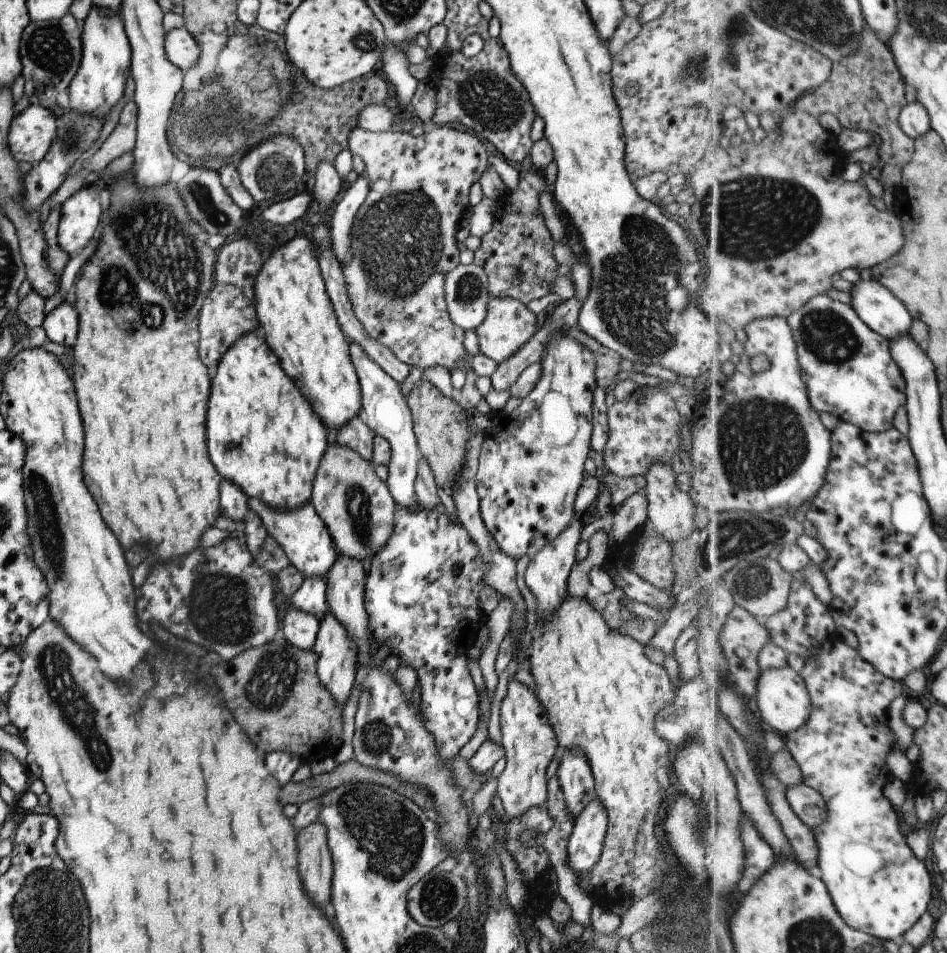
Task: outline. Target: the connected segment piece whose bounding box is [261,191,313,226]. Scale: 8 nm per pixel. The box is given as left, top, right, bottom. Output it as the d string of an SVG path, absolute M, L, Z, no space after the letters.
M307 191L302 192L302 194L296 194L293 198L288 198L288 200L276 202L270 208L264 210L261 215L262 219L276 226L292 224L292 222L297 221L304 215L312 199L312 193L310 194Z

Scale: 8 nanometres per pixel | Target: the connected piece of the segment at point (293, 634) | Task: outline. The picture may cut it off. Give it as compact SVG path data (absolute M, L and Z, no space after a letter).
M292 606L285 615L283 624L282 634L292 646L302 650L313 648L319 631L319 619L316 616Z

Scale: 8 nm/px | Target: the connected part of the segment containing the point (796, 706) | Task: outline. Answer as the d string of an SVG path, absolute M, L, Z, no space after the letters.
M790 666L762 672L758 691L758 706L762 720L770 728L779 731L784 736L789 736L811 722L814 713L812 692L802 674L792 670Z

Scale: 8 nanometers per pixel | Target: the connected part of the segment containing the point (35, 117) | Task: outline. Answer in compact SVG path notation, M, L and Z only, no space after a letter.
M38 104L30 105L16 115L10 124L8 132L8 150L10 150L10 154L12 154L12 158L16 162L24 161L36 166L48 154L54 138L57 138L58 125L56 124L56 116L48 108Z

